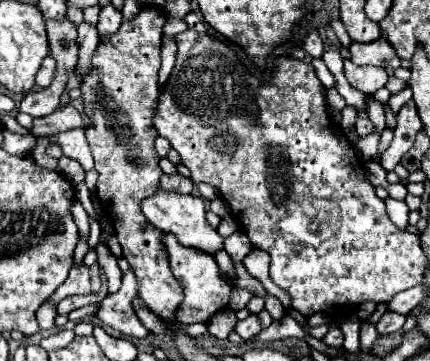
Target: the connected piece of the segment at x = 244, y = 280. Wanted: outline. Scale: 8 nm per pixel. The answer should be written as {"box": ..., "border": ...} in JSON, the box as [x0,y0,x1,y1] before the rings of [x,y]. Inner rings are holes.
{"box":[233,262,265,297],"border":[[[233,262],[236,274],[237,274],[237,279],[235,281],[235,284],[237,287],[241,288],[248,288],[250,291],[254,293],[254,295],[258,297],[265,297],[265,290],[263,289],[261,283],[251,277],[249,273],[247,273],[247,270],[245,269],[244,265],[242,262]]]}

